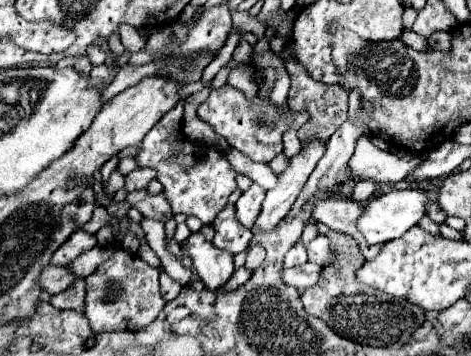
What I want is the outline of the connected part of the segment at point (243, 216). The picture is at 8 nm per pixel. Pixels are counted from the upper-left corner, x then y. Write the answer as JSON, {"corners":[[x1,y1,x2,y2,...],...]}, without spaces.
{"corners":[[251,185,249,191,245,191,239,201,237,201,237,219,247,227,251,229,255,225,255,219,259,217,259,211,261,211,261,203,265,199,265,189,261,189,259,185]]}

